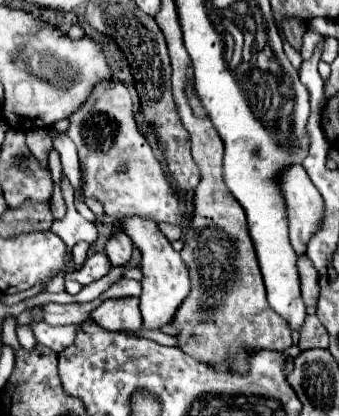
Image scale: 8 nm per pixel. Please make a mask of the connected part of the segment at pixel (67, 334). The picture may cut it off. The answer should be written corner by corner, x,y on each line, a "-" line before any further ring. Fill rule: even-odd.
32,323
34,329
34,337
38,343
50,347
54,353
60,353
62,349
70,347
70,343
74,343
76,337
76,327
74,325
66,325
66,327
52,327
42,323

